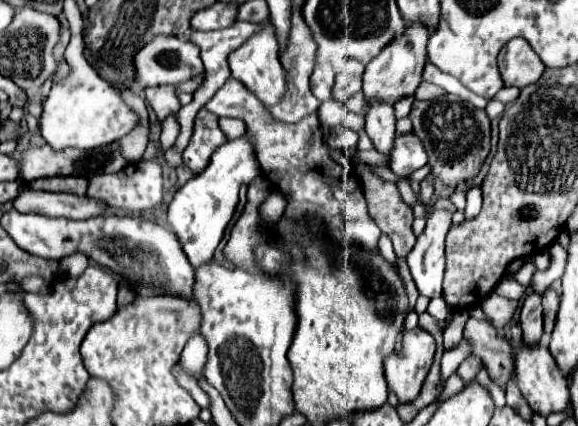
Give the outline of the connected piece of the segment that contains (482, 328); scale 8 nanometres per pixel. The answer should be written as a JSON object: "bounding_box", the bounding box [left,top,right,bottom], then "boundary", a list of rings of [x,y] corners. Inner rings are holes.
{"bounding_box":[464,317,514,389],"boundary":[[[472,317],[466,323],[464,337],[472,341],[472,353],[484,359],[490,379],[506,389],[506,383],[514,373],[514,349],[510,341],[506,337],[498,337],[490,323]]]}

